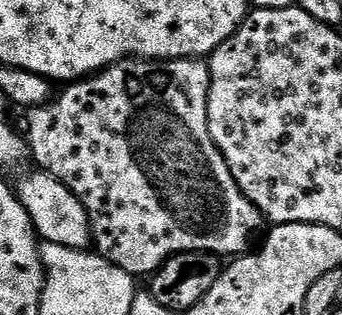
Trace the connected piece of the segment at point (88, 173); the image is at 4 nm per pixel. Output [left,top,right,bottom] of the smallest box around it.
[24,58,264,276]

